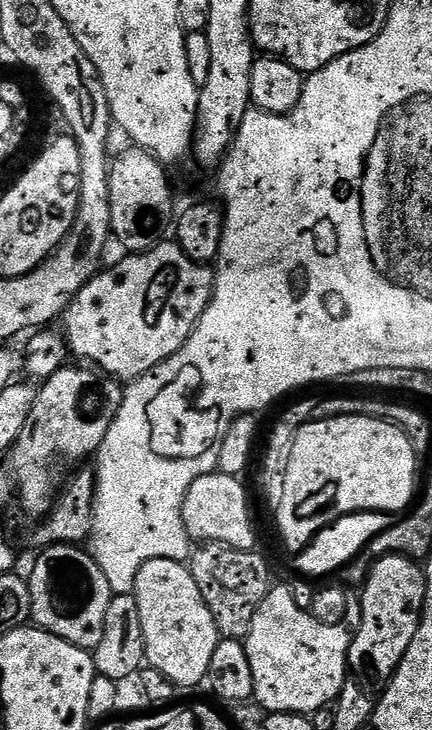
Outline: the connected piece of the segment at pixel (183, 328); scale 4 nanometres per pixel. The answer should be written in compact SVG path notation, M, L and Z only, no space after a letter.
M161 242L148 252L134 252L123 258L113 268L105 267L97 272L68 303L62 317L62 335L68 341L69 353L80 359L77 361L95 366L117 382L131 382L182 350L212 300L216 278L209 265L191 260L175 242Z

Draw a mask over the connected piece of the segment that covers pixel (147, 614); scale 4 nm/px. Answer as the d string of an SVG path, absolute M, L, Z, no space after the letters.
M178 560L146 562L138 570L136 590L138 618L142 618L144 659L147 667L158 670L177 689L192 688L204 684L210 670L210 658L222 639L214 614L194 582L191 567Z

